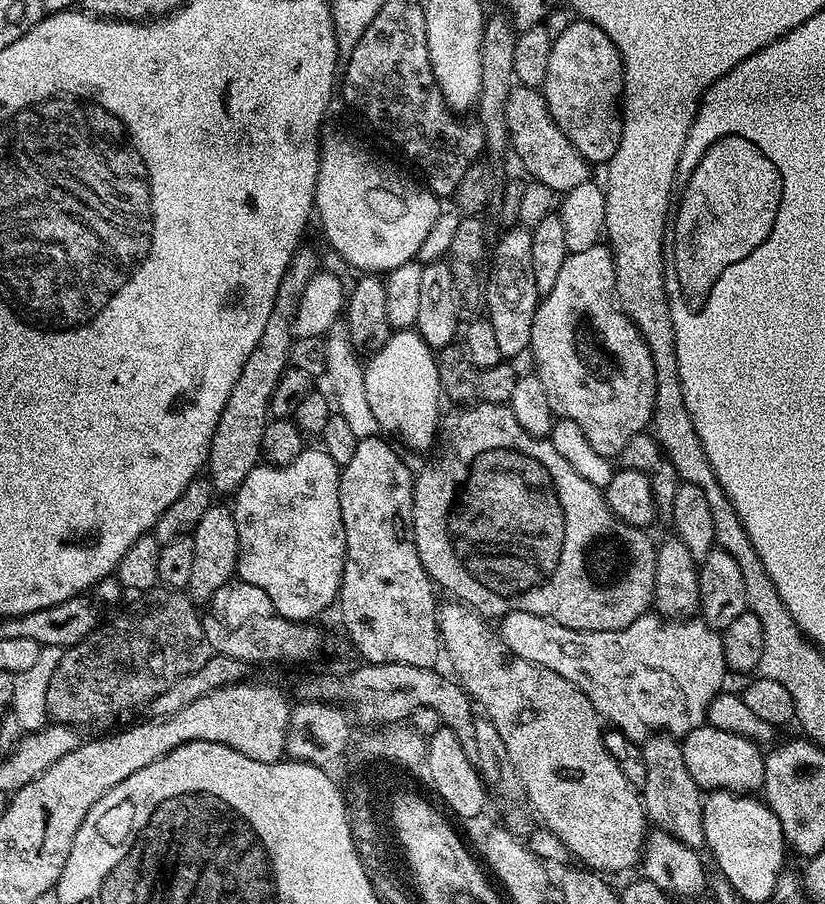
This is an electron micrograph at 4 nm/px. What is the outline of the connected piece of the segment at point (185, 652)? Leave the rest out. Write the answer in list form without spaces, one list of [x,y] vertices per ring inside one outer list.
[[[157,586],[150,591],[143,593],[142,600],[144,605],[137,612],[124,612],[121,616],[116,616],[112,621],[101,623],[93,630],[82,642],[78,642],[72,648],[64,649],[64,656],[58,662],[58,666],[52,672],[50,678],[50,686],[46,690],[46,706],[48,707],[48,715],[57,724],[71,724],[73,726],[81,726],[80,724],[116,724],[119,720],[127,718],[131,712],[136,712],[139,708],[147,709],[151,705],[154,698],[158,698],[158,694],[162,694],[166,690],[170,690],[170,686],[174,686],[174,682],[178,682],[178,678],[182,678],[186,674],[194,674],[194,670],[198,670],[201,666],[206,666],[206,662],[214,655],[210,642],[206,638],[206,630],[204,629],[204,621],[201,613],[196,613],[197,605],[194,603],[187,591],[178,588],[166,588]]]

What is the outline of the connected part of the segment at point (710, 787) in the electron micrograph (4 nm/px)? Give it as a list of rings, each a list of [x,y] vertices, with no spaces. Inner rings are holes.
[[[705,726],[695,728],[690,735],[683,737],[682,747],[686,770],[690,772],[690,778],[697,788],[708,792],[727,790],[737,794],[756,794],[763,789],[765,753],[761,745],[753,740]]]

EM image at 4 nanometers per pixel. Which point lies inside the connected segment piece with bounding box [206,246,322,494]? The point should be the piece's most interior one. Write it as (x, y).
(235, 450)

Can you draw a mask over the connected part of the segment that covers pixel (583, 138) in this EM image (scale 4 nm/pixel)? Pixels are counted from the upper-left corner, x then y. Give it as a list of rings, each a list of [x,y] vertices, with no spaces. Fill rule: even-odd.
[[[579,18],[573,21],[573,24],[566,25],[560,33],[555,33],[542,91],[554,122],[562,130],[562,134],[566,134],[566,138],[576,147],[578,154],[582,154],[582,158],[587,160],[589,165],[604,166],[614,154],[614,150],[618,150],[620,141],[624,59],[620,57],[620,52],[614,46],[614,42],[610,42],[608,35],[597,24],[591,24],[588,20]]]

